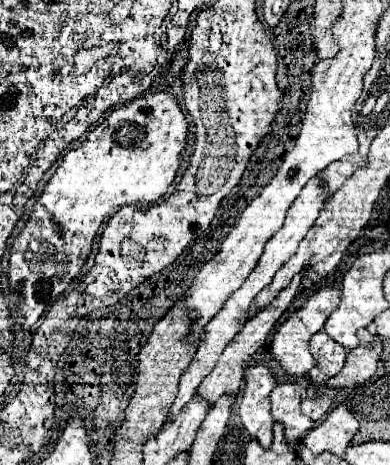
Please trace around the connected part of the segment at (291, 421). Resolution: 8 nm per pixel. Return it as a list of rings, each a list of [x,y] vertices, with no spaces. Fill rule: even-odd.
[[[300,377],[294,381],[278,383],[270,395],[272,399],[272,417],[286,427],[286,441],[294,443],[304,433],[308,433],[314,427],[314,421],[310,417],[304,417],[300,413],[300,399],[302,393],[308,387],[308,377]]]

